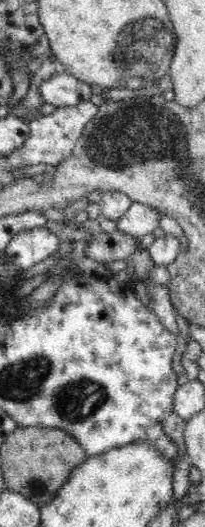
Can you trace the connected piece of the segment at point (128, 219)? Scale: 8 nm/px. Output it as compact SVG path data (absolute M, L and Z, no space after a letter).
M133 202L126 214L115 221L117 232L141 239L160 227L160 218L162 216L163 214L156 208L140 202Z

